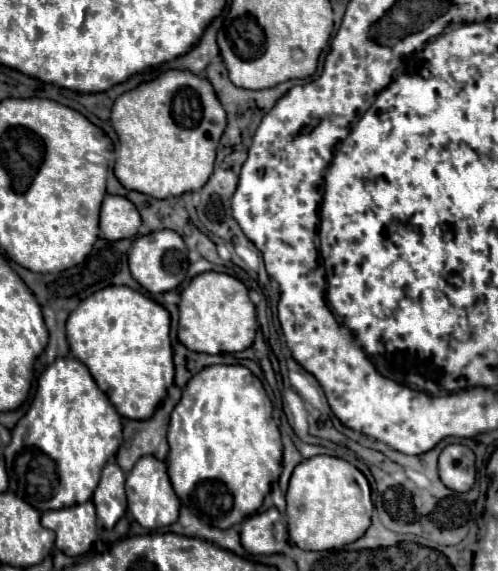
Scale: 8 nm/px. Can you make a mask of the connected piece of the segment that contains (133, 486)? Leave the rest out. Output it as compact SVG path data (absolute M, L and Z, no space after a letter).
M141 457L133 471L126 476L126 497L127 511L134 521L137 521L145 529L159 529L167 527L177 521L179 517L179 501L177 495L173 493L169 475L167 475L167 465L155 457Z

